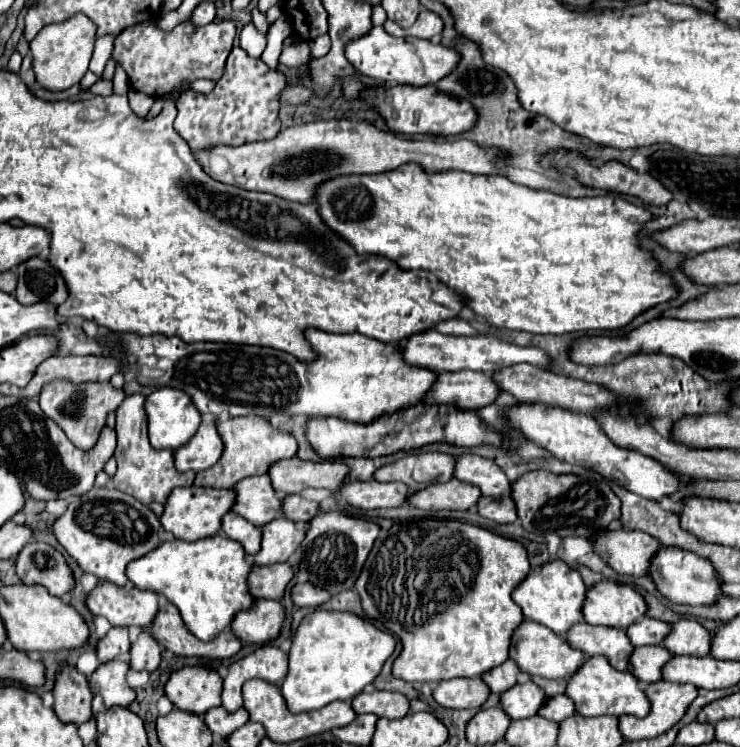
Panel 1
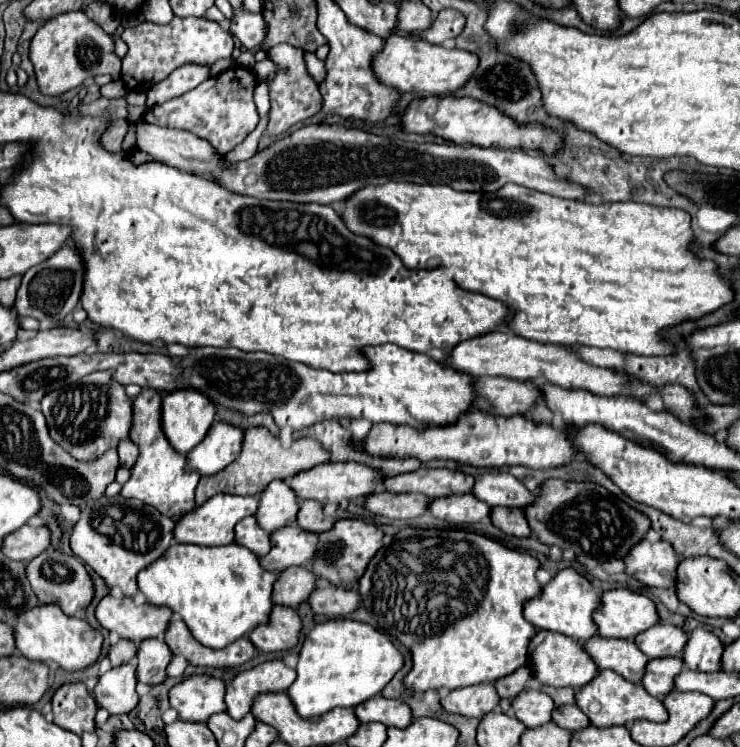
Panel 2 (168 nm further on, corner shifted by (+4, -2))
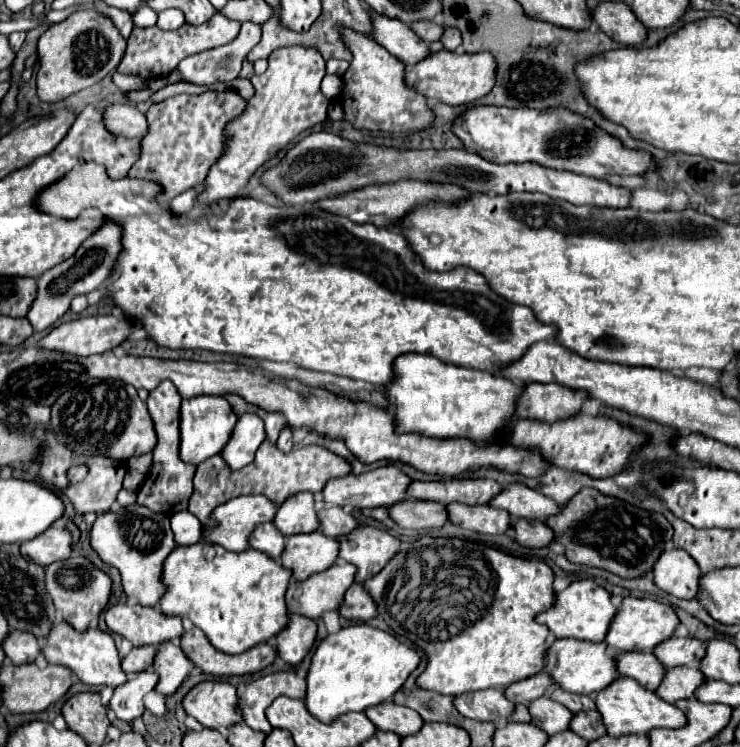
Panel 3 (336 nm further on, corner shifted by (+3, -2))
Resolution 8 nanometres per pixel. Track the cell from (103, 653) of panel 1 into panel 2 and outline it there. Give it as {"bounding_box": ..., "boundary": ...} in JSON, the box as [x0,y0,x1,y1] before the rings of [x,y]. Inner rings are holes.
{"bounding_box":[109,640,137,666],"boundary":[[[119,640],[115,646],[111,646],[109,650],[109,660],[113,666],[121,666],[121,664],[127,664],[135,658],[137,654],[137,644],[135,642],[129,642],[129,640]]]}

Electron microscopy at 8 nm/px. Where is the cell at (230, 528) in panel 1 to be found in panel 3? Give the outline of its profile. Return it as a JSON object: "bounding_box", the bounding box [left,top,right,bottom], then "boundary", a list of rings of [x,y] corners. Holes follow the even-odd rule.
{"bounding_box":[250,522,284,558],"boundary":[[[272,522],[266,524],[258,524],[258,528],[254,528],[254,532],[250,534],[250,548],[256,548],[264,554],[268,554],[270,558],[280,558],[282,550],[284,550],[284,536],[274,528]]]}

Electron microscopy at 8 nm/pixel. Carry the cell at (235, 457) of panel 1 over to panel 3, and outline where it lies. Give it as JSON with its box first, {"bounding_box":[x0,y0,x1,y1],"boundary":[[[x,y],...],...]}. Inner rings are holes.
{"bounding_box":[188,440,350,526],"boundary":[[[264,440],[256,452],[256,458],[252,464],[248,464],[246,468],[234,472],[226,466],[226,462],[220,456],[212,456],[210,460],[204,460],[198,468],[196,468],[196,476],[194,476],[194,494],[190,496],[190,504],[188,510],[204,524],[208,526],[210,520],[210,512],[234,498],[234,496],[242,496],[242,494],[262,494],[270,500],[274,500],[276,504],[282,504],[288,496],[308,490],[308,492],[320,492],[324,488],[324,484],[330,478],[338,478],[338,476],[346,476],[350,474],[350,464],[348,460],[344,460],[342,456],[336,456],[334,452],[326,450],[324,446],[318,444],[308,444],[302,448],[294,448],[288,454],[278,450],[276,444],[272,444],[270,440]]]}

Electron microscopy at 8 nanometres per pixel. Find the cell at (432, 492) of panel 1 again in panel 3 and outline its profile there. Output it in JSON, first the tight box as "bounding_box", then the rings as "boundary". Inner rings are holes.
{"bounding_box":[446,504,512,534],"boundary":[[[448,504],[446,510],[450,512],[450,522],[472,530],[472,532],[482,532],[482,534],[504,534],[510,530],[512,520],[508,512],[496,510],[488,504],[474,504],[474,506],[464,506],[464,504]]]}

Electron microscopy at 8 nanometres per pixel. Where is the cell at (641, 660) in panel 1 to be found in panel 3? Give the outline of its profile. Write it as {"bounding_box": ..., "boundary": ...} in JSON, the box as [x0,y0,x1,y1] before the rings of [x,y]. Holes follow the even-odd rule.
{"bounding_box":[656,666,704,704],"boundary":[[[686,666],[686,668],[670,668],[666,670],[666,680],[662,680],[662,686],[658,686],[656,694],[674,704],[682,698],[692,698],[698,684],[704,682],[704,674],[698,668]]]}

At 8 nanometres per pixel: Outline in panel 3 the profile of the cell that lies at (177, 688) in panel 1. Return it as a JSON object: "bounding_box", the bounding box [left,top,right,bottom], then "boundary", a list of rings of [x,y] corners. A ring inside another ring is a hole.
{"bounding_box":[182,680,242,730],"boundary":[[[206,680],[188,690],[182,706],[188,716],[194,716],[202,726],[214,730],[226,730],[230,724],[242,722],[236,708],[236,688],[228,682]]]}

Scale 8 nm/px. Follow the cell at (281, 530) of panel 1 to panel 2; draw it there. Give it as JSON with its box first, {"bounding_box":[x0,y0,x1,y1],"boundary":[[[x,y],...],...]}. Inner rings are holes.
{"bounding_box":[261,524,319,572],"boundary":[[[297,524],[279,528],[271,534],[271,540],[271,552],[265,558],[261,558],[261,566],[269,572],[287,570],[291,566],[301,566],[313,560],[319,544],[317,534],[311,534]]]}

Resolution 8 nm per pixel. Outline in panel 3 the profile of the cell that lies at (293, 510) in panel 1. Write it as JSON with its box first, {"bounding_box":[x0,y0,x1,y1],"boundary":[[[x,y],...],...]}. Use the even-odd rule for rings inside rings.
{"bounding_box":[318,508,358,536],"boundary":[[[324,508],[318,512],[320,518],[320,532],[326,536],[340,536],[340,534],[348,534],[358,526],[358,520],[348,514],[344,508]]]}

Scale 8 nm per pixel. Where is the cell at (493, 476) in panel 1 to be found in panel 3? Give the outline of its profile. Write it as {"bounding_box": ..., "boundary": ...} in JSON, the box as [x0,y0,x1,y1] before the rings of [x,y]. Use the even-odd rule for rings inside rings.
{"bounding_box":[490,482,558,520],"boundary":[[[514,482],[502,492],[498,492],[498,496],[490,500],[490,506],[506,510],[514,518],[534,518],[534,520],[546,520],[548,516],[558,512],[558,504],[554,500],[520,482]]]}

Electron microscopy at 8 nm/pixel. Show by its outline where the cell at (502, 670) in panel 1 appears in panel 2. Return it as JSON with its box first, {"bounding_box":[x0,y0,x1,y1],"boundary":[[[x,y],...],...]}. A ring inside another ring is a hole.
{"bounding_box":[495,666,533,700],"boundary":[[[523,666],[519,668],[517,672],[509,674],[505,680],[497,680],[495,688],[497,688],[497,694],[501,698],[507,698],[507,700],[513,700],[517,694],[521,694],[525,690],[525,684],[527,680],[533,676],[531,668],[529,666]]]}

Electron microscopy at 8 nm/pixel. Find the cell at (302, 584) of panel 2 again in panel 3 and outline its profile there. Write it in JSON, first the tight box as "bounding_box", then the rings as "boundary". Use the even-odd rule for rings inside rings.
{"bounding_box":[286,562,356,618],"boundary":[[[346,562],[332,564],[326,572],[316,572],[306,580],[292,582],[286,590],[286,606],[290,614],[320,618],[324,610],[336,610],[344,592],[354,582],[356,568]]]}

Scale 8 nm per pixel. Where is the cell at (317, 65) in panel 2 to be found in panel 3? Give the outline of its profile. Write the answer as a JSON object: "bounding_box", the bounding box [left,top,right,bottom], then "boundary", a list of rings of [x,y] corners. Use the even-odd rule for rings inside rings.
{"bounding_box":[322,74,342,100],"boundary":[[[326,74],[324,80],[322,80],[322,92],[332,100],[332,98],[336,98],[336,96],[340,94],[340,90],[342,90],[342,80],[340,80],[340,76],[330,76],[330,74]]]}

